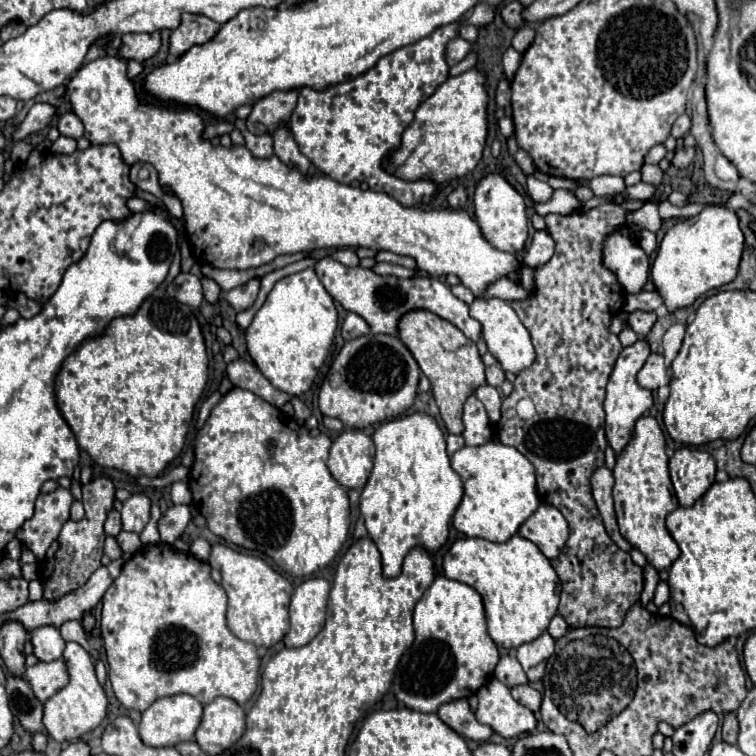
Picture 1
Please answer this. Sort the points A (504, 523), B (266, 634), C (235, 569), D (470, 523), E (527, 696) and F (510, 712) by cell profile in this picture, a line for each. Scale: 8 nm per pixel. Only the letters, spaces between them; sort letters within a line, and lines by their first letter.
A D
B C
E
F

